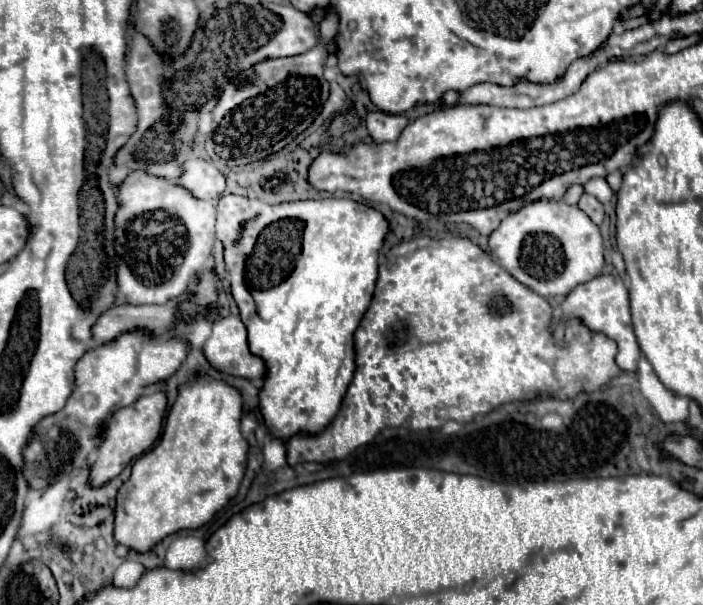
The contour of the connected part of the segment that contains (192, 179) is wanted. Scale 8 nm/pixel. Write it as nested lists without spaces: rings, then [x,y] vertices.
[[[192,158],[184,164],[184,174],[178,178],[178,184],[188,188],[196,198],[202,200],[220,198],[226,188],[226,180],[220,170],[200,158]]]

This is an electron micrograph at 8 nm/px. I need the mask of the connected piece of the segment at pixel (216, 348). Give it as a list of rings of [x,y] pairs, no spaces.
[[[226,316],[214,322],[212,336],[204,344],[210,364],[226,374],[244,378],[264,378],[266,364],[248,350],[246,328],[238,316]]]

